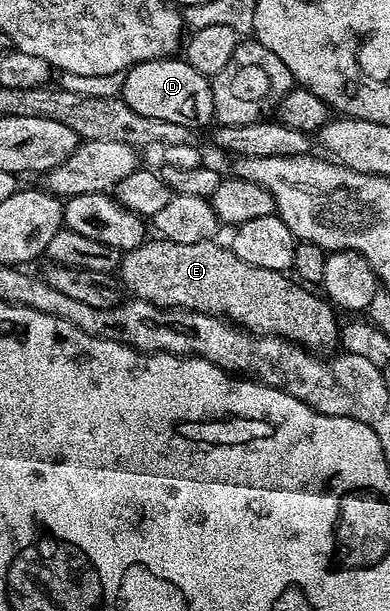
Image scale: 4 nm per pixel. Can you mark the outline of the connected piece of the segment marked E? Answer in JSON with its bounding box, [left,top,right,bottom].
[118,240,341,354]

